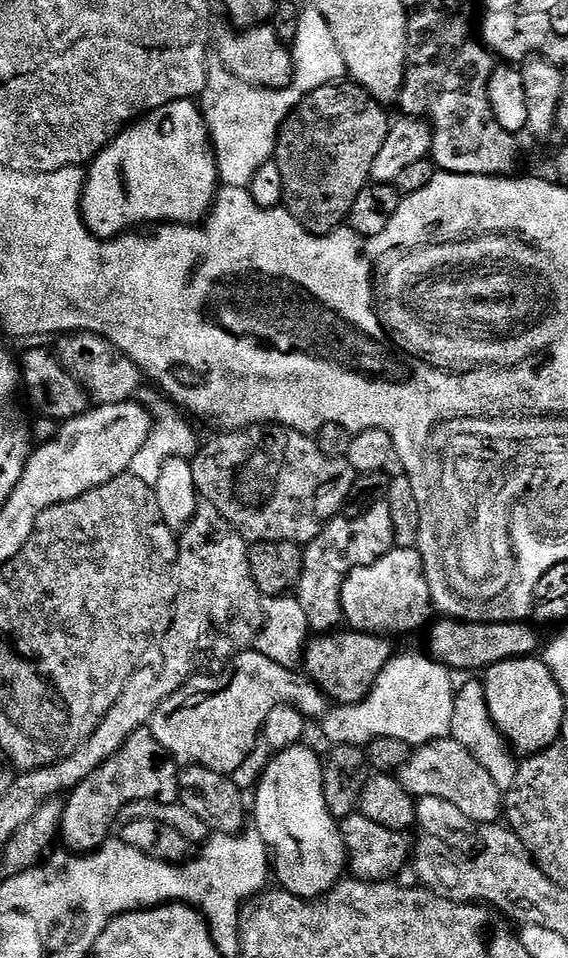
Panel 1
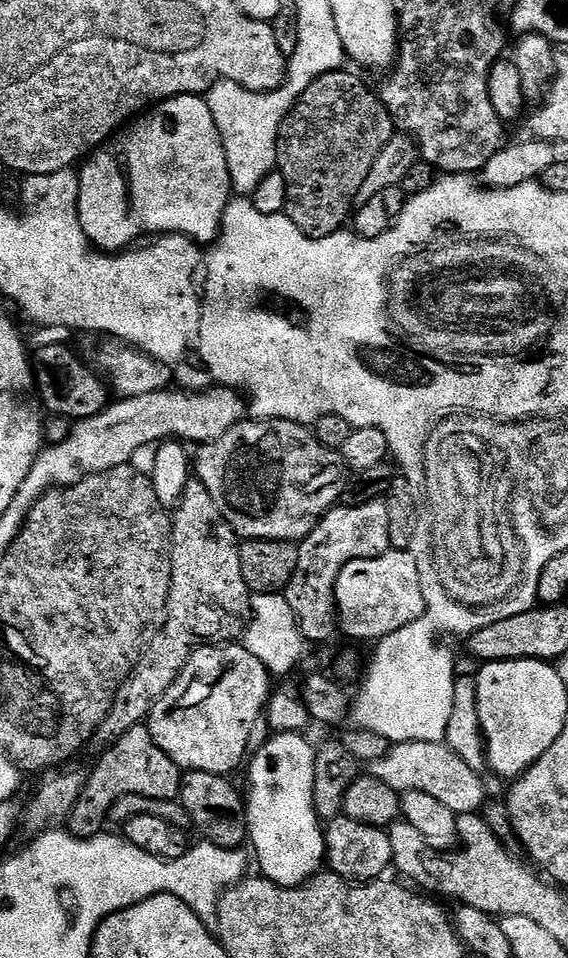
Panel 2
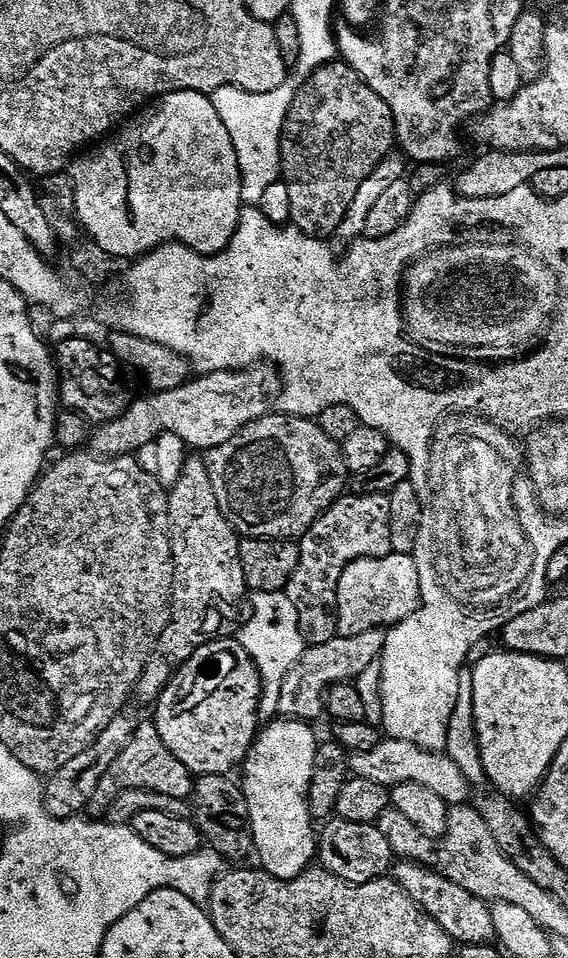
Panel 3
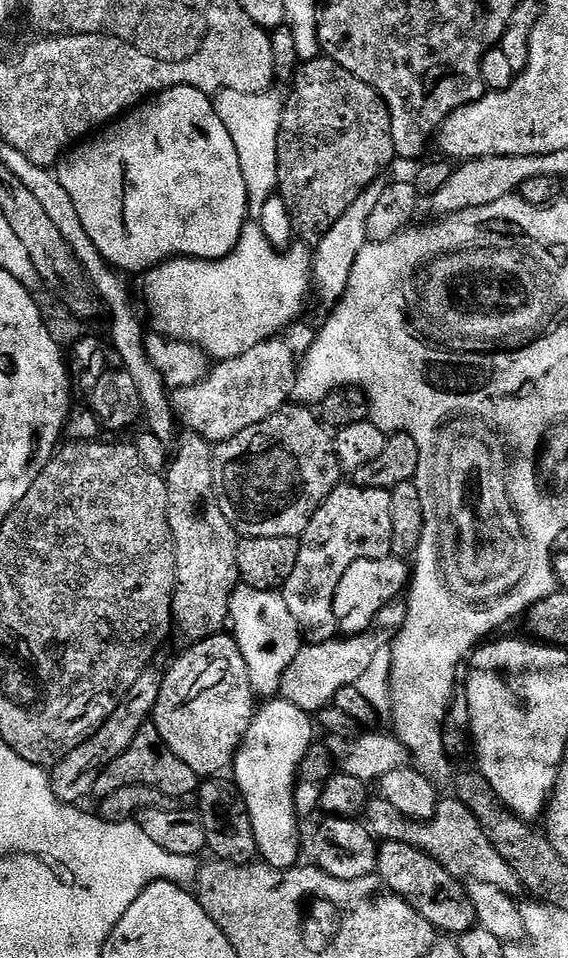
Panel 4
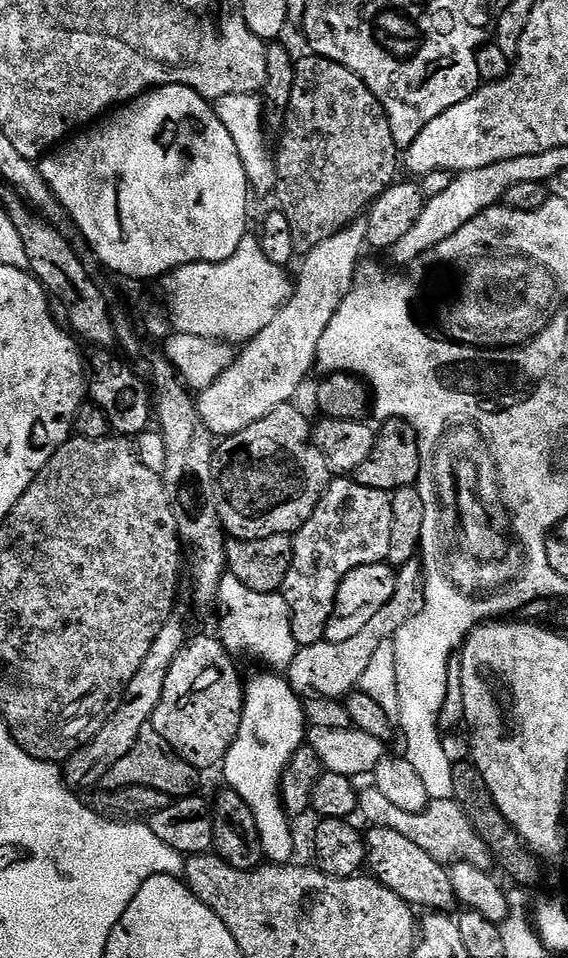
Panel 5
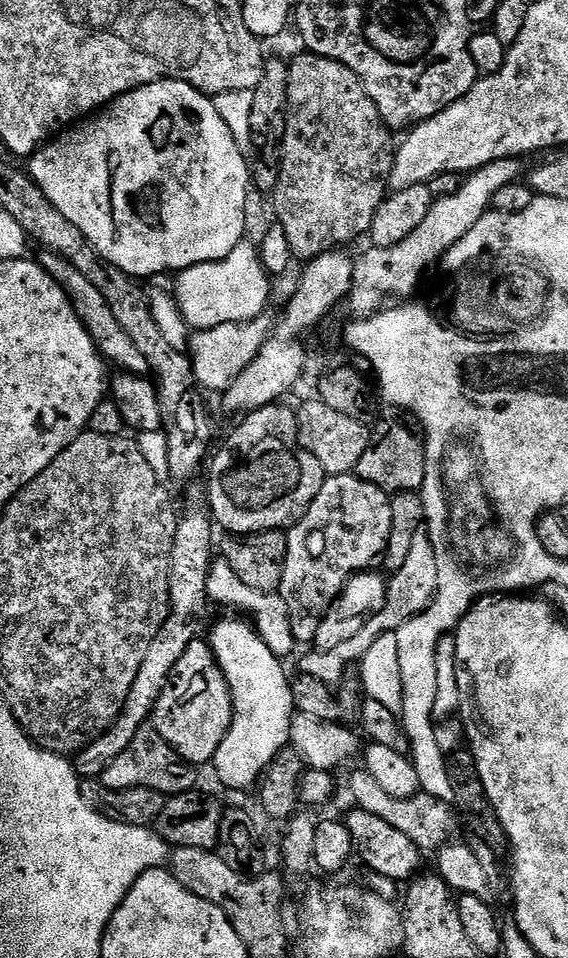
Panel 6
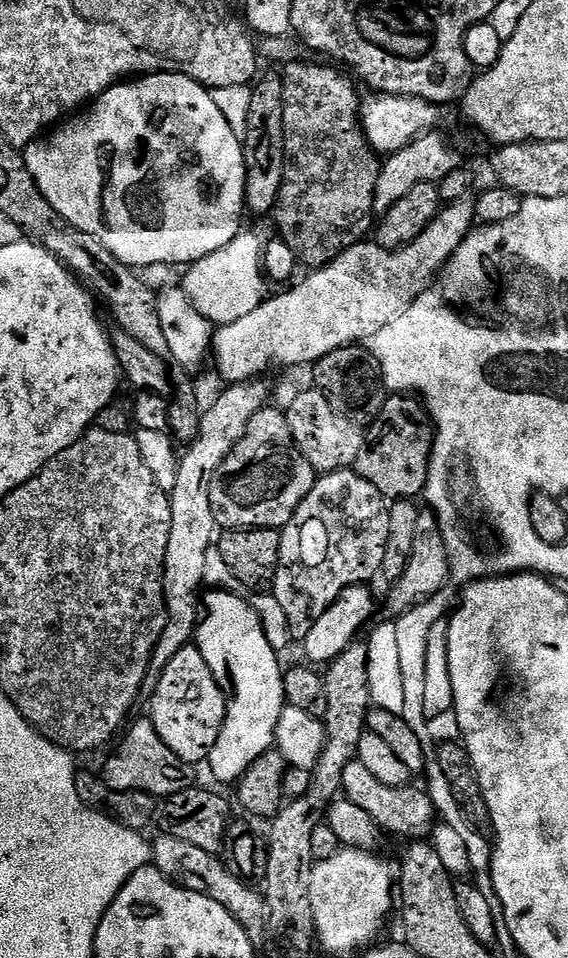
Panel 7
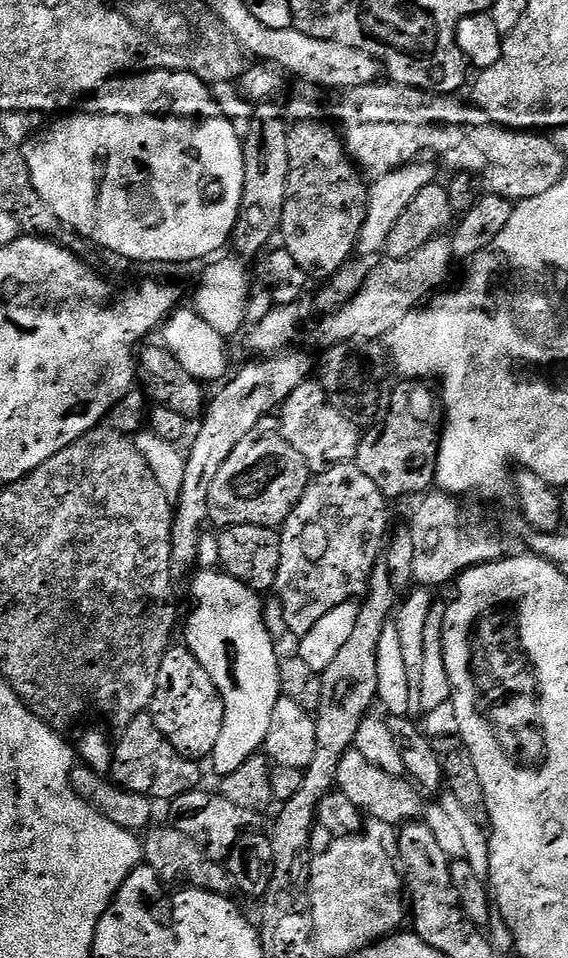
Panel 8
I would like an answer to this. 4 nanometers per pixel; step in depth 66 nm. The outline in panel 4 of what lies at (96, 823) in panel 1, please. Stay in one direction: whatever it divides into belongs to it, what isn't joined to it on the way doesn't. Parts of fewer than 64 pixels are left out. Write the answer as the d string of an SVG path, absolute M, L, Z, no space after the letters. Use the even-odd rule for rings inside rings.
M149 722L142 726L142 730L138 730L138 735L134 737L134 742L130 742L126 754L114 758L114 762L110 762L106 770L102 770L102 778L98 778L92 796L103 798L114 794L114 790L122 790L122 786L141 784L167 796L173 796L180 802L183 801L183 796L195 797L201 783L201 777L197 776L194 770L190 770L190 766L186 766L186 762L182 762L182 758L178 758L178 754L174 754L170 746L166 746L162 734L158 734L155 723Z

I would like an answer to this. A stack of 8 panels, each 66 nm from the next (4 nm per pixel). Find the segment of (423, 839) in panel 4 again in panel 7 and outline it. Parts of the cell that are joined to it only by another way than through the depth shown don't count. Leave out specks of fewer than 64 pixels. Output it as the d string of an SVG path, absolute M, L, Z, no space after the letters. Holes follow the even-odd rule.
M359 758L346 766L342 774L342 782L344 783L342 792L346 799L354 802L354 806L362 806L362 810L366 810L366 814L370 814L370 818L374 818L374 822L379 824L385 833L393 832L396 836L412 836L408 838L424 838L429 835L434 824L432 821L434 809L432 799L428 797L423 787L395 788L383 784L374 774L370 774L370 770L366 770L366 766Z

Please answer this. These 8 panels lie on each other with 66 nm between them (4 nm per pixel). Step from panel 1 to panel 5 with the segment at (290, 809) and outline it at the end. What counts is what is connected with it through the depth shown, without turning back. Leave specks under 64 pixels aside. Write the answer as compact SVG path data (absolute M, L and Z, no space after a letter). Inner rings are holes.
M264 670L261 676L250 679L244 686L244 709L238 734L224 756L222 771L231 791L239 794L250 806L254 822L258 822L260 845L271 863L287 865L296 848L292 824L282 806L280 783L284 767L299 748L306 744L306 721L301 697L288 685L283 675Z

